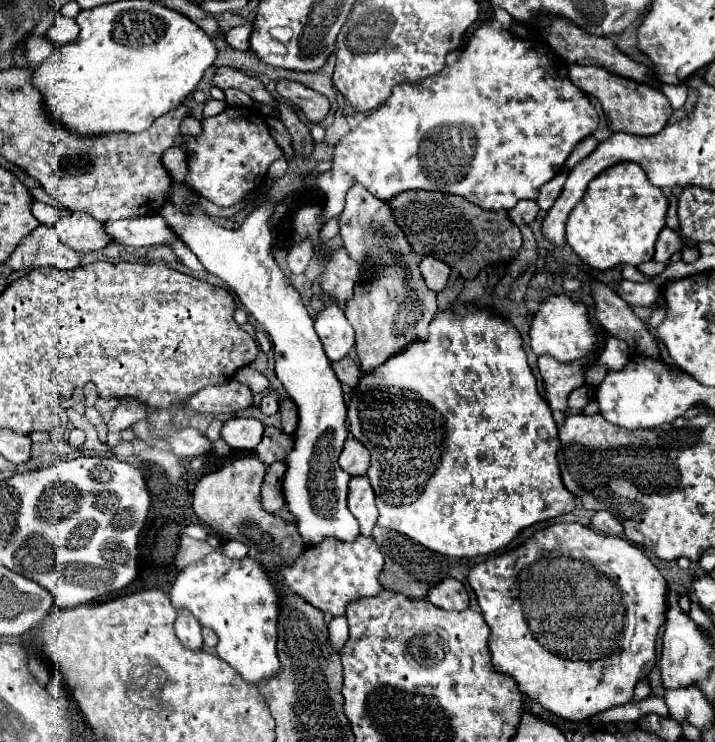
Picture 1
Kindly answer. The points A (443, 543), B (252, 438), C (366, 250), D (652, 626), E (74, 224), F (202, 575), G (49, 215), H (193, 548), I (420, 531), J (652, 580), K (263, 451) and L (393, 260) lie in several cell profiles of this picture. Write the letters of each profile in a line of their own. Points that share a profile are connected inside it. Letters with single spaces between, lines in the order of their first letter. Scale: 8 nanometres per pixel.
A I
B
C L
D J
E
F
G
H
K

